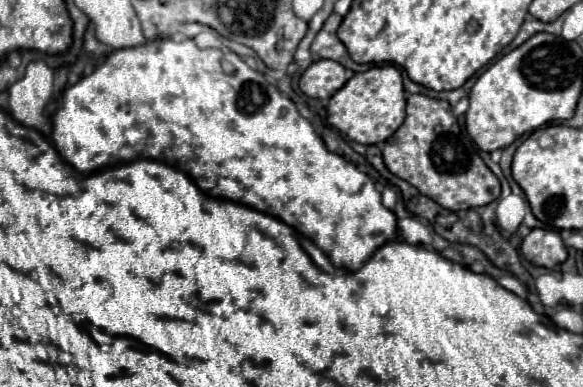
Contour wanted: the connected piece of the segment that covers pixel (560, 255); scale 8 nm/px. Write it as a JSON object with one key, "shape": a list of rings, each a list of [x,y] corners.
{"shape":[[[533,228],[525,236],[521,252],[531,264],[545,268],[555,268],[557,264],[563,264],[567,260],[567,248],[561,236],[545,228]]]}

